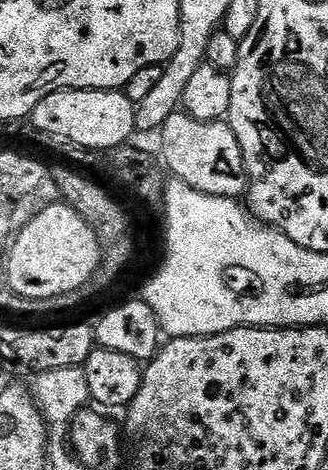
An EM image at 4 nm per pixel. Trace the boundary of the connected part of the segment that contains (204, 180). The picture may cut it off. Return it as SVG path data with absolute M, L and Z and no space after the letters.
M179 111L168 115L168 119L162 124L160 136L163 157L161 160L165 168L169 172L171 169L174 172L171 174L185 185L213 197L235 199L241 198L241 193L248 188L246 164L240 151L240 143L225 120L201 121Z

